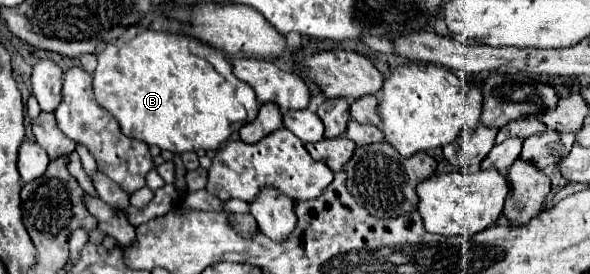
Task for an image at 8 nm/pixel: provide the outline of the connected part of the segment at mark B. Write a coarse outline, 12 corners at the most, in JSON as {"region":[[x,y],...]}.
{"region":[[146,29],[98,53],[124,135],[216,151],[254,121],[220,49]]}

